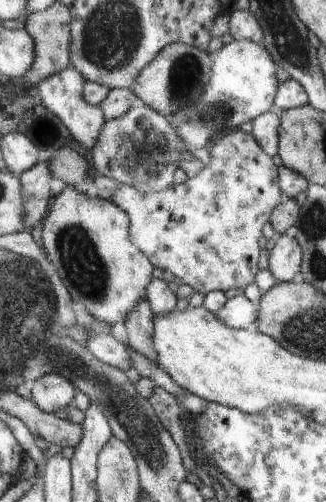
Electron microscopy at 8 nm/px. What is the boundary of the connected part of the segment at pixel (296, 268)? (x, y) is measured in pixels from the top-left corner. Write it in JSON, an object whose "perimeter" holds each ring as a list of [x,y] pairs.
{"perimeter":[[[286,234],[275,237],[275,246],[268,254],[268,270],[277,281],[287,283],[302,280],[304,253],[301,245]]]}

